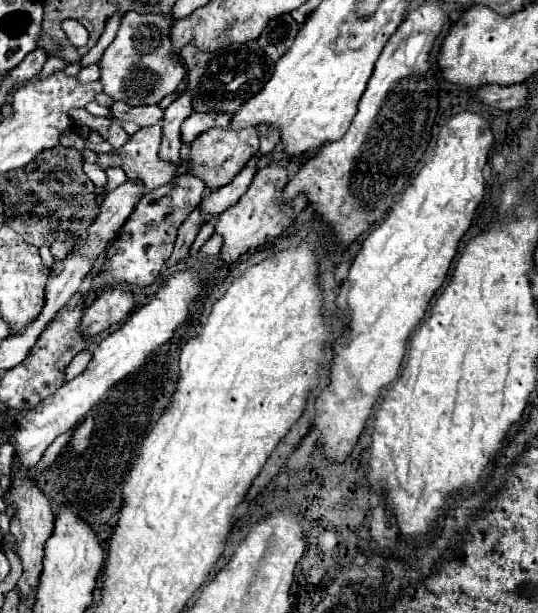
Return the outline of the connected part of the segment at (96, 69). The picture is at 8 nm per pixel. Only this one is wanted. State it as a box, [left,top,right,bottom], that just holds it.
[78,63,100,83]

